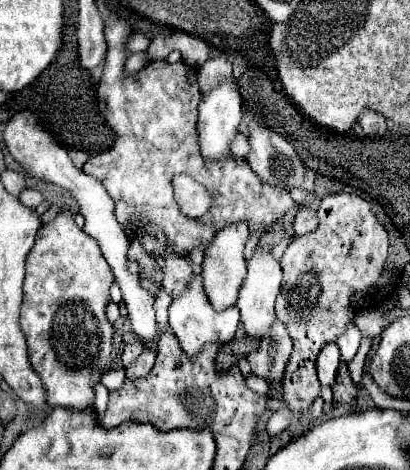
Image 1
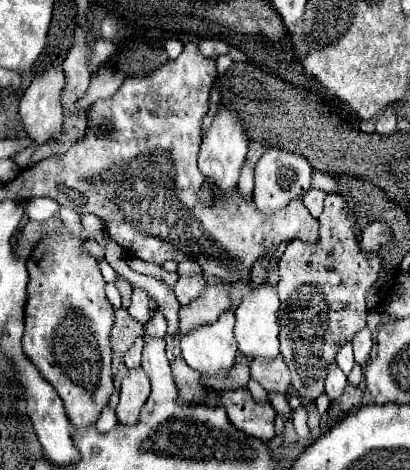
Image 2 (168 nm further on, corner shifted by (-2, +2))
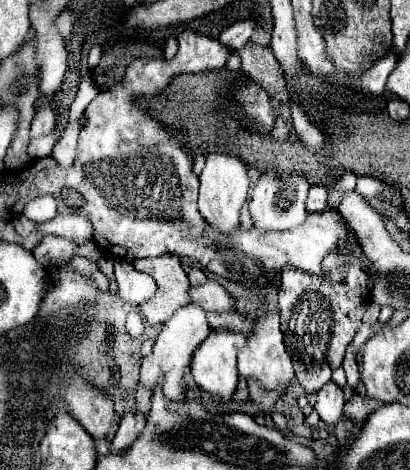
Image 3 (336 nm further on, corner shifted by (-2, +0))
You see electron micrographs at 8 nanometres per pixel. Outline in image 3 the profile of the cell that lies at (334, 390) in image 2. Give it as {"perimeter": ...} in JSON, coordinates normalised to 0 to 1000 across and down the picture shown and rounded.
{"perimeter":[[[812,811],[798,815],[798,823],[788,823],[773,840],[773,857],[768,857],[768,874],[778,879],[783,896],[798,904],[817,904],[832,883],[837,883],[837,862],[841,862],[841,845],[837,845],[837,828],[817,823]]]}

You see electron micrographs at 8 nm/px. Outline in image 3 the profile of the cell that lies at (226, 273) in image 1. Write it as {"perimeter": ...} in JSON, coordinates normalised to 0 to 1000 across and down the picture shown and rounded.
{"perimeter":[[[466,645],[456,653],[441,653],[437,662],[427,662],[427,670],[398,687],[398,700],[388,704],[388,717],[378,726],[373,751],[363,760],[349,760],[344,768],[344,815],[363,828],[378,823],[378,815],[398,802],[398,836],[412,849],[446,849],[451,845],[451,806],[446,798],[461,785],[461,768],[471,747],[505,721],[505,713],[515,709],[510,687],[505,687],[505,666],[495,662],[495,653]]]}

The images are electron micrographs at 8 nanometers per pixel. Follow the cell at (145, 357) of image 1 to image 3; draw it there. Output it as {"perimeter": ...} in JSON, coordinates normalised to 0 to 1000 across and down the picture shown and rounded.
{"perimeter":[[[339,870],[310,874],[295,887],[285,921],[280,921],[276,938],[271,938],[271,960],[290,964],[290,960],[310,955],[339,930],[339,921],[349,917],[349,904],[354,904],[354,887],[349,887],[349,879]]]}

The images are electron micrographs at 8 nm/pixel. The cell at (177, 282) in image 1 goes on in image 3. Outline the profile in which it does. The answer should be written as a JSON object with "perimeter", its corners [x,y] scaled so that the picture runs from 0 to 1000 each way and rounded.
{"perimeter":[[[520,594],[485,611],[461,611],[461,636],[490,649],[500,662],[554,662],[568,645],[544,606],[534,606]]]}

